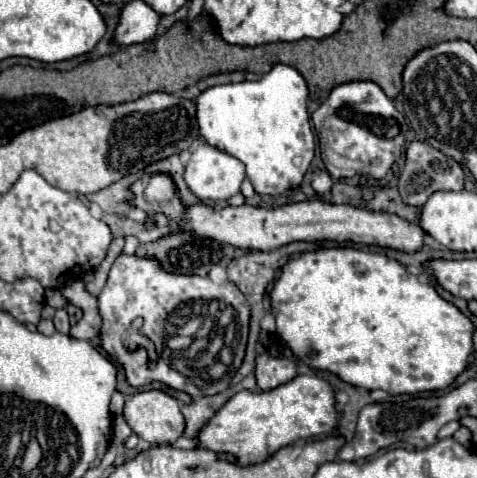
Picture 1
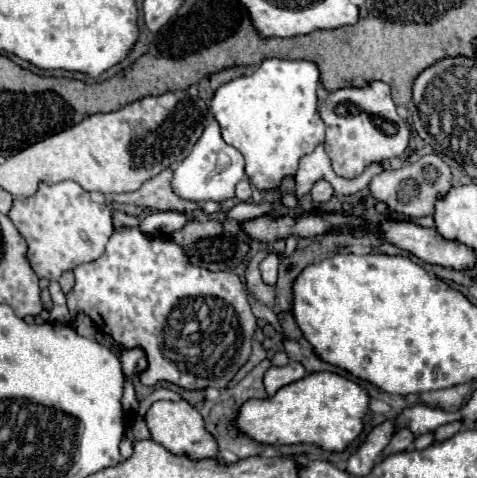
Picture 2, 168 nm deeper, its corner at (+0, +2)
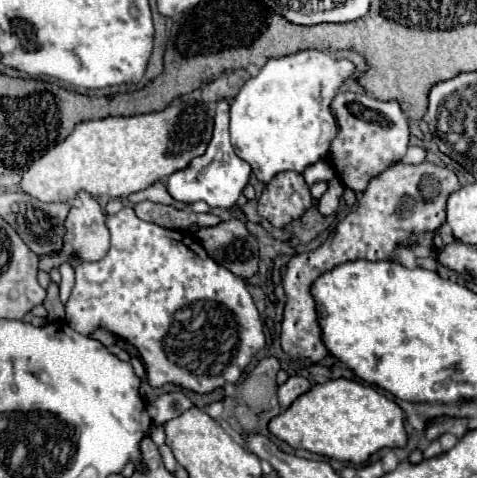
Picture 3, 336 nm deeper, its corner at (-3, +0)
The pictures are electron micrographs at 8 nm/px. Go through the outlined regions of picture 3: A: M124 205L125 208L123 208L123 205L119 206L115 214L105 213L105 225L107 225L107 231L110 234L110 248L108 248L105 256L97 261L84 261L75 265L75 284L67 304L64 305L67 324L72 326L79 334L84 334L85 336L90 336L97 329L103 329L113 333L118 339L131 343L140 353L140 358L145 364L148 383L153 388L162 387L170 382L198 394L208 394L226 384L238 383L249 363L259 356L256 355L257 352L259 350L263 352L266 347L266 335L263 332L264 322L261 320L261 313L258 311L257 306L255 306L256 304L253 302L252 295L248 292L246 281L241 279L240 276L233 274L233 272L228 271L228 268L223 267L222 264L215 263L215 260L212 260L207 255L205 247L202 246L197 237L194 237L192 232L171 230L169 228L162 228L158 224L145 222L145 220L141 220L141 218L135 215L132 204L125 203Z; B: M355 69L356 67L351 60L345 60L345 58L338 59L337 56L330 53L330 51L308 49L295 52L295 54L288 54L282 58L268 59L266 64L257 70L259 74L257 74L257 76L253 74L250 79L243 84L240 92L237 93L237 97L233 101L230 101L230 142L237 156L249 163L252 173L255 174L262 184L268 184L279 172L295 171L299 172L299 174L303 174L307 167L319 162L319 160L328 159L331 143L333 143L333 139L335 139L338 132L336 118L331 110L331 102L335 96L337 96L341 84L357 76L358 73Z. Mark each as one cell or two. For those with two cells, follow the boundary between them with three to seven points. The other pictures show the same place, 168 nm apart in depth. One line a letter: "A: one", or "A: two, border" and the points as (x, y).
A: one
B: one

